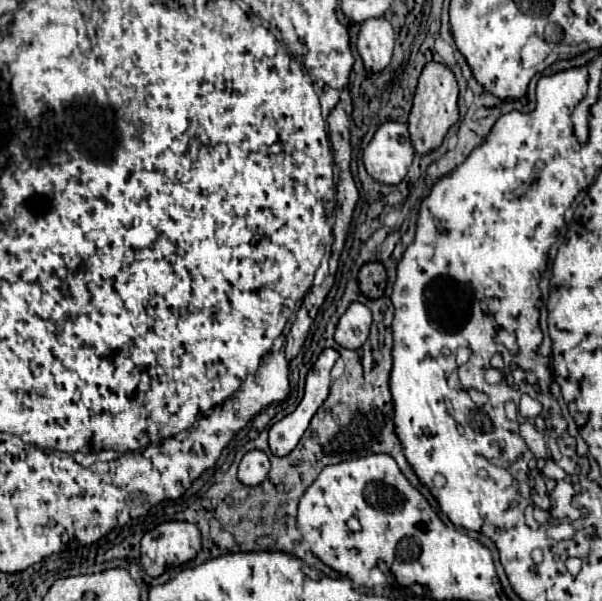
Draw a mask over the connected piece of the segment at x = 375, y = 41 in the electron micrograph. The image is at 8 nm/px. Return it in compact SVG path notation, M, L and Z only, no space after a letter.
M372 18L360 26L356 44L364 68L368 72L382 72L392 58L394 50L394 30L386 18Z

